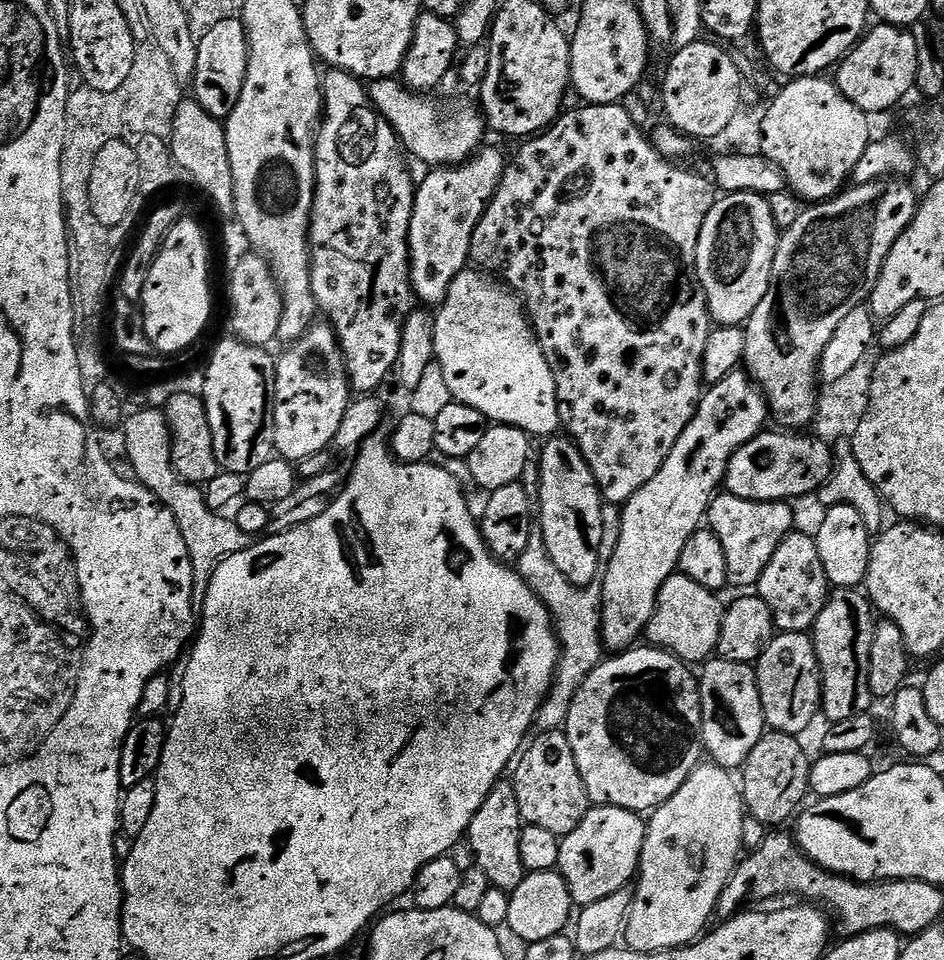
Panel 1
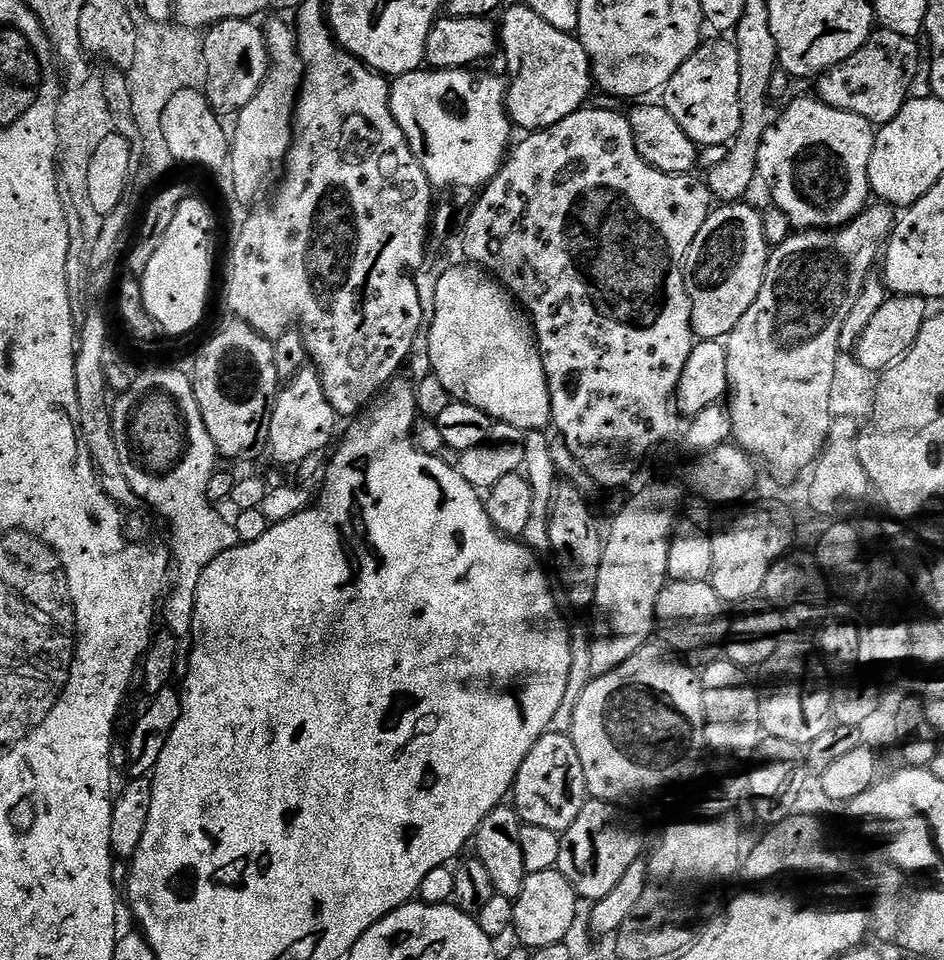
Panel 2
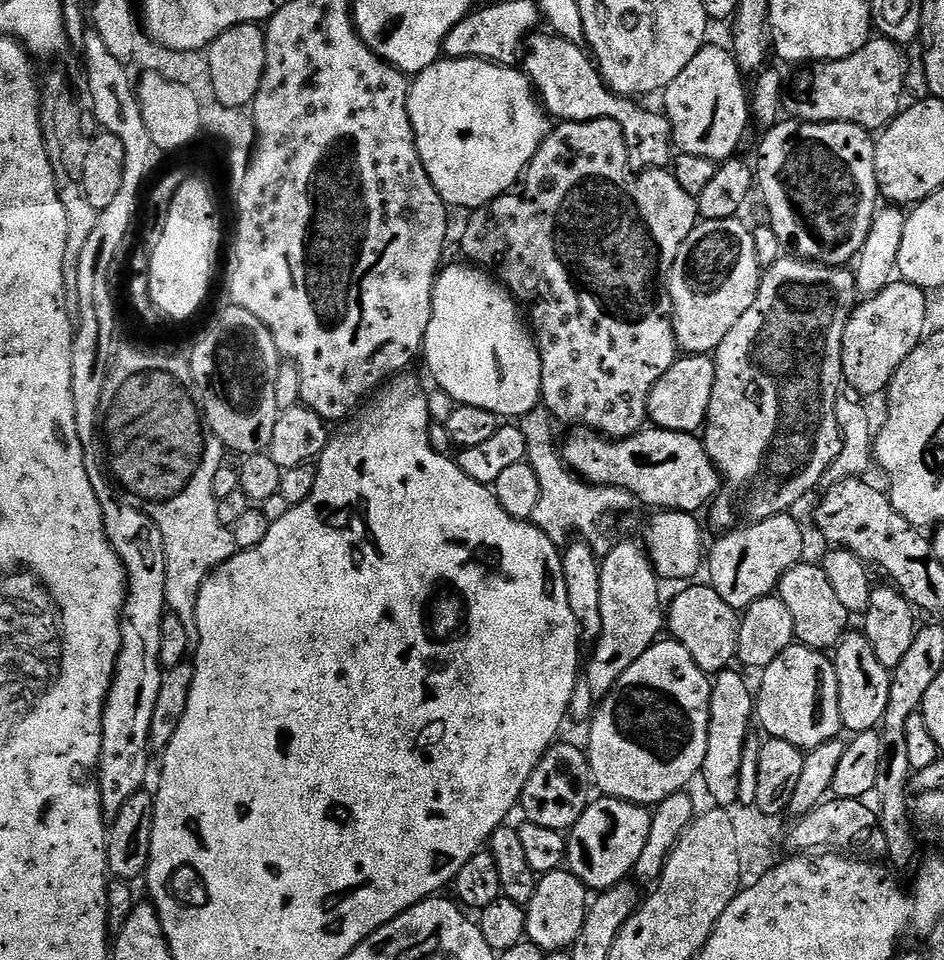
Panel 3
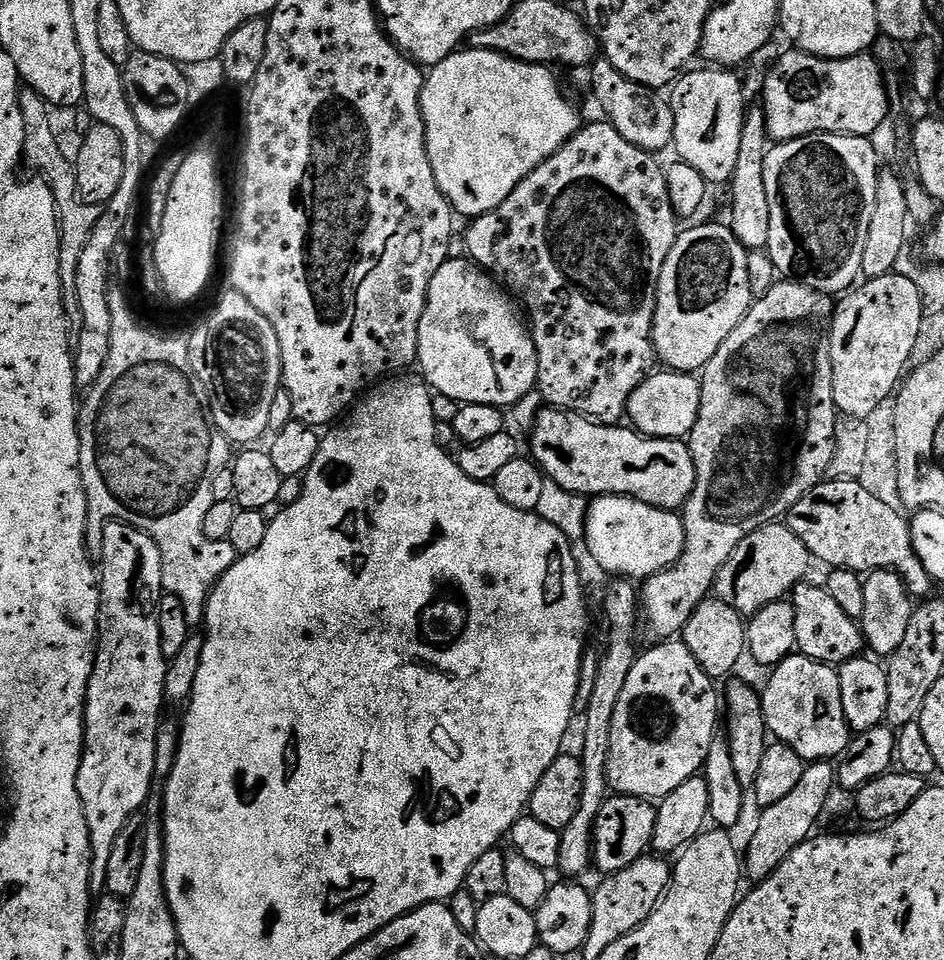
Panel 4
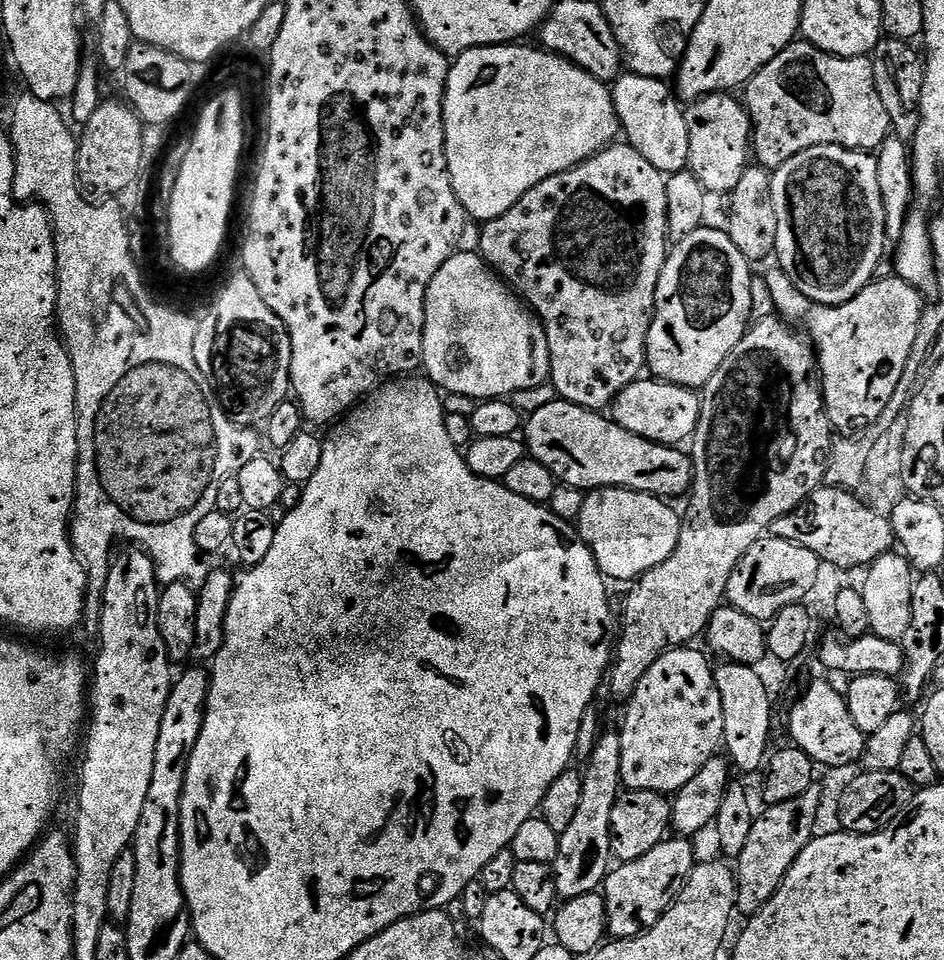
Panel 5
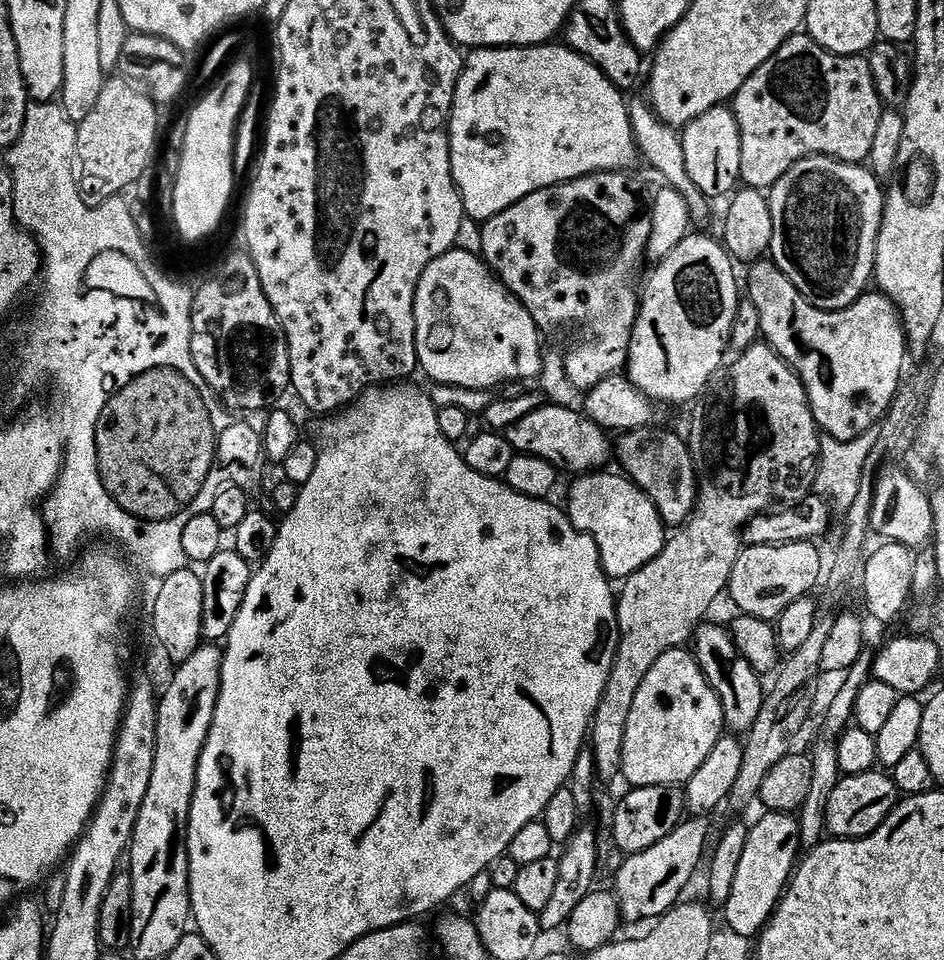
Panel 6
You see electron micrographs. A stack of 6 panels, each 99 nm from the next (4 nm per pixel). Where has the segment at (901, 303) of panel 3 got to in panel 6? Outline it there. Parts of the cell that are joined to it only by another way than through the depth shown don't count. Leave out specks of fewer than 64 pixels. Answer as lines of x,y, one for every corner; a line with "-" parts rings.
759,259
747,270
746,298
758,310
763,343
771,346
795,370
796,377
806,390
821,433
839,440
856,440
877,427
887,415
905,375
904,356
908,352
908,341
904,338
904,323
900,321
896,303
889,296
872,290
842,310
827,312
814,307
772,259

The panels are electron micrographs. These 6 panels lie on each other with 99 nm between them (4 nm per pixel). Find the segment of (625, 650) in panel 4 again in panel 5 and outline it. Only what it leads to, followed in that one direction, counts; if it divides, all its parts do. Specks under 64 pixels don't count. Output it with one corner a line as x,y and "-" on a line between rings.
597,739
592,753
582,768
582,798
578,802
578,810
574,813
574,818
571,820
569,828
565,832
560,833
558,858
551,864
554,882
556,883
556,895
561,901
582,898
582,894
590,894
597,891
608,877
610,871
608,860
611,861
613,859
612,844
609,842
610,814
614,810
616,799
621,794
619,739

